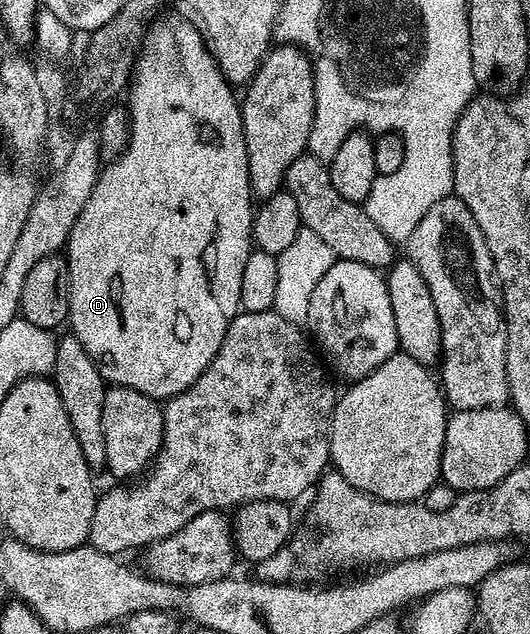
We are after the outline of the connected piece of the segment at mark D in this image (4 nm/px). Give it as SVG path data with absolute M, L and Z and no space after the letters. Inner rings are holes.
M161 18L149 26L145 33L145 42L133 67L131 81L127 87L129 94L129 147L121 157L108 163L97 176L97 183L83 204L83 212L75 220L69 233L67 257L69 259L69 316L68 329L87 348L91 360L101 370L106 383L115 386L135 388L154 400L168 400L182 394L215 360L223 344L223 336L231 320L241 310L239 283L243 281L243 268L247 264L249 251L253 244L253 215L255 202L249 188L249 165L247 148L243 136L243 120L238 99L233 99L234 87L218 69L217 59L211 53L202 31L192 26L185 18Z

